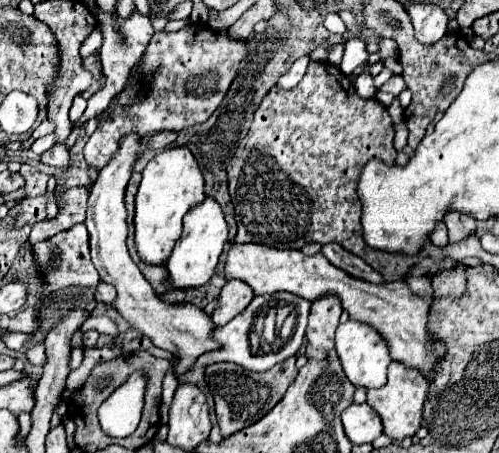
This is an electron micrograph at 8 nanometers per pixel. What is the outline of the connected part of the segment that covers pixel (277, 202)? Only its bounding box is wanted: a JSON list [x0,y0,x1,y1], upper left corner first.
[227,61,415,281]

